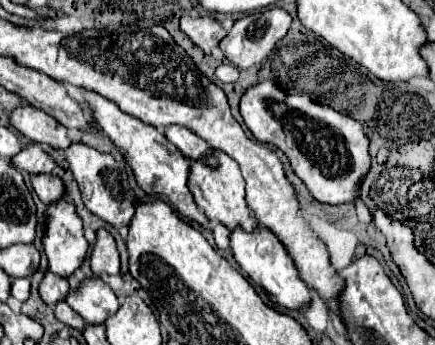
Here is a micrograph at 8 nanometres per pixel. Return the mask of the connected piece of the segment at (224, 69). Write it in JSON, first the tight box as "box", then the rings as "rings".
{"box":[216,66,238,82],"rings":[[[218,66],[216,68],[216,78],[220,82],[236,82],[238,80],[238,68],[234,68],[234,66]]]}

